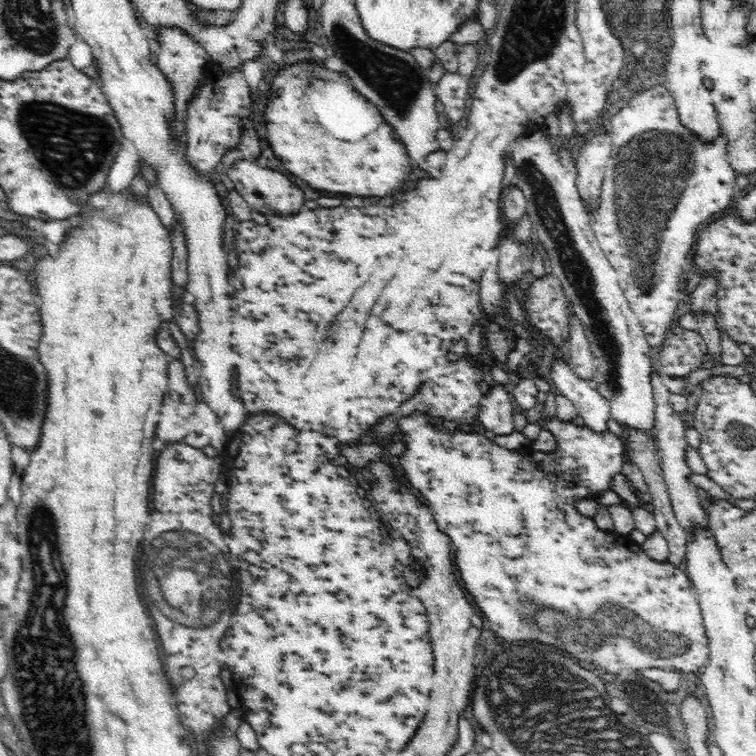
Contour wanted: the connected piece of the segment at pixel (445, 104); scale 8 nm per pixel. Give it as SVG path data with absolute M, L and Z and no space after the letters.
M447 71L433 87L439 110L448 116L451 124L457 124L464 118L468 102L468 82L457 73Z

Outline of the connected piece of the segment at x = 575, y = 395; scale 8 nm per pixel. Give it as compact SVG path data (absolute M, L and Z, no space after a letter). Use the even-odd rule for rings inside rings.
M562 359L552 362L552 382L561 396L573 402L578 415L584 421L584 427L596 433L609 431L610 407L604 397L598 395L591 382L582 380L573 373L568 363Z

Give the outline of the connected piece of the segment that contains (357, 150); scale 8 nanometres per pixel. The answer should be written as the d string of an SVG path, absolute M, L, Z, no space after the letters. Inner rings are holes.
M298 62L282 68L268 90L266 102L266 142L274 156L288 172L301 178L316 190L342 192L352 196L392 196L410 184L408 176L414 167L404 145L397 139L374 104L362 93L356 94L351 78L312 62Z

